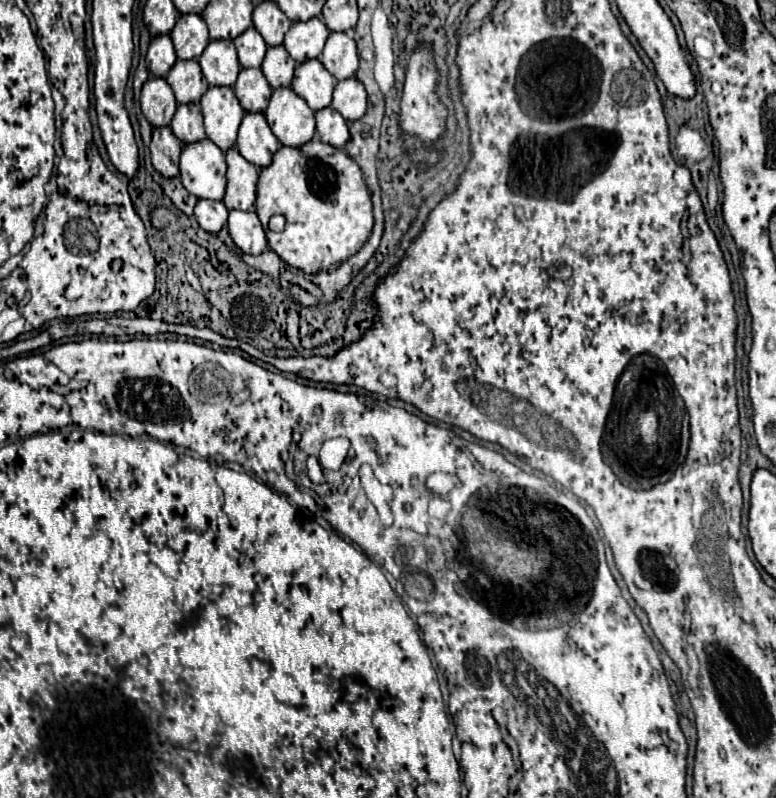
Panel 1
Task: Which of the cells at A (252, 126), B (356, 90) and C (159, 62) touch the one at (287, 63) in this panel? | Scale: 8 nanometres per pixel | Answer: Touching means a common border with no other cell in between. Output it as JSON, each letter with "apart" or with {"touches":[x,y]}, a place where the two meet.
{"A":"apart","B":"apart","C":"apart"}

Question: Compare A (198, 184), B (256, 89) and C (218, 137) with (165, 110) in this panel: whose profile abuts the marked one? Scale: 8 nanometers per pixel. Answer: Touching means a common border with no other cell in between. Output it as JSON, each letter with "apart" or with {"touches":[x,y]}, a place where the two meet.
{"A":"apart","B":"apart","C":"apart"}

